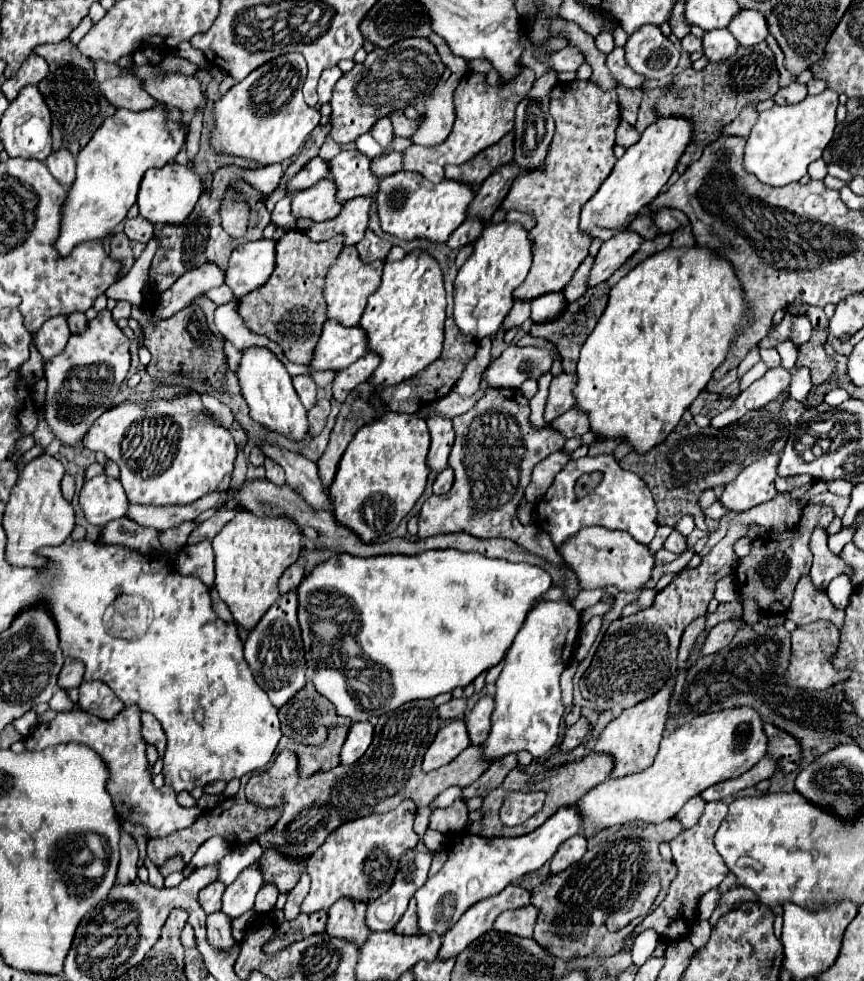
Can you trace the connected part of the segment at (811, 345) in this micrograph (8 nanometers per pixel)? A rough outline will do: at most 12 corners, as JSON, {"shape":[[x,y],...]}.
{"shape":[[828,329],[814,330],[798,348],[798,364],[810,368],[812,384],[826,382],[836,364],[826,356]]}

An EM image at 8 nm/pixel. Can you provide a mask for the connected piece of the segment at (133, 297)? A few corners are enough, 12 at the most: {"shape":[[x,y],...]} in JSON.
{"shape":[[153,237],[132,270],[118,278],[106,296],[142,306],[148,268],[159,247]]}

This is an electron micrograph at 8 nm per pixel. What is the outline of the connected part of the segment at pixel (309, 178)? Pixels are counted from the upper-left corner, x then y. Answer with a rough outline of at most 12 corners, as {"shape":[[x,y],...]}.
{"shape":[[312,158],[290,182],[288,192],[304,190],[328,176],[328,162]]}

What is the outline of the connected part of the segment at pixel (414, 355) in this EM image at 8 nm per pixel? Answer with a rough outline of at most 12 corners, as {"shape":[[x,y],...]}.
{"shape":[[416,248],[386,262],[360,326],[374,386],[442,352],[444,272]]}

